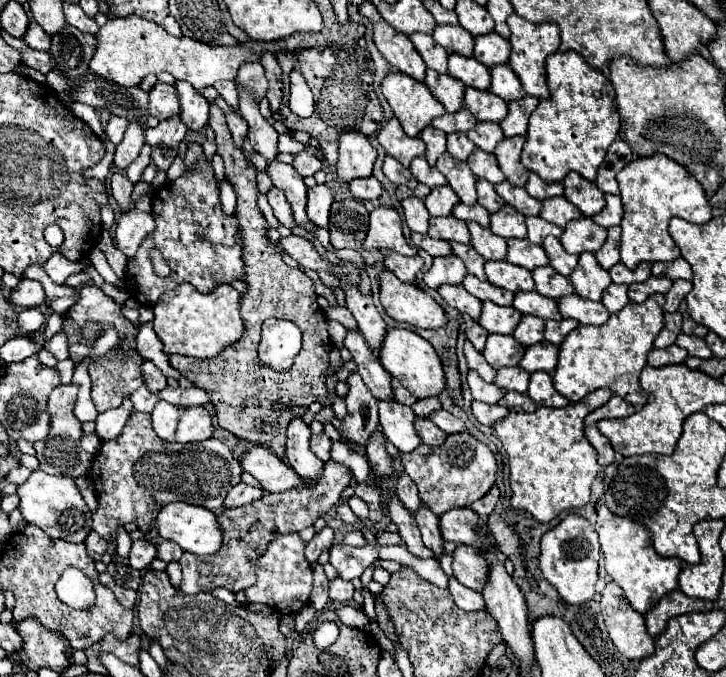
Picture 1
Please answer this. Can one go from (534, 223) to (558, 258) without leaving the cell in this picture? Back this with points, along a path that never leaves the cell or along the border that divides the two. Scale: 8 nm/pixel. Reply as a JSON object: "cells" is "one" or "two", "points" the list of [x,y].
{"cells":"two","points":[[542,246],[543,241],[548,236],[552,235],[560,239]]}

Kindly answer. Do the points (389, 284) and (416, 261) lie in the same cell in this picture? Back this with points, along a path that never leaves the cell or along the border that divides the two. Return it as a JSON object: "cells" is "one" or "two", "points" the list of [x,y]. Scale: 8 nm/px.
{"cells":"two","points":[[385,269],[394,272],[394,274],[404,282],[415,283]]}

